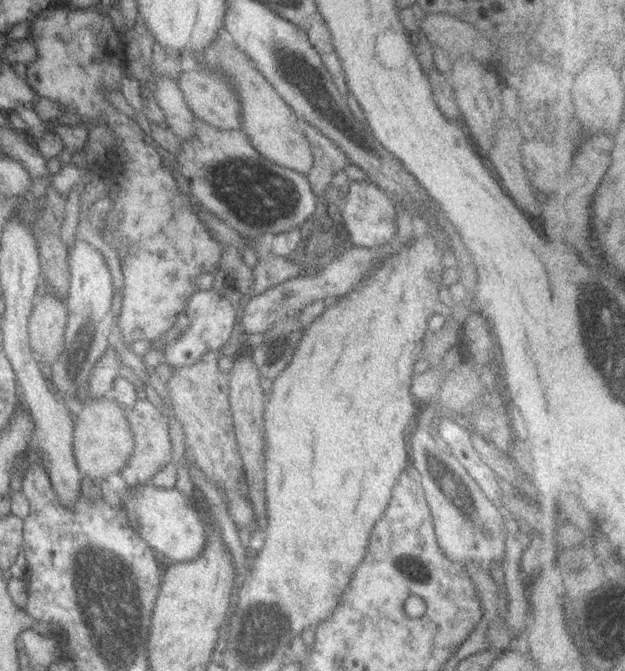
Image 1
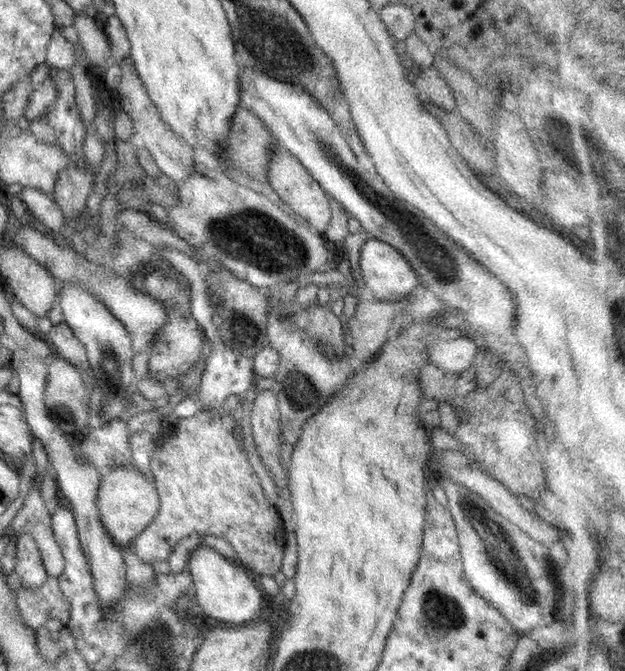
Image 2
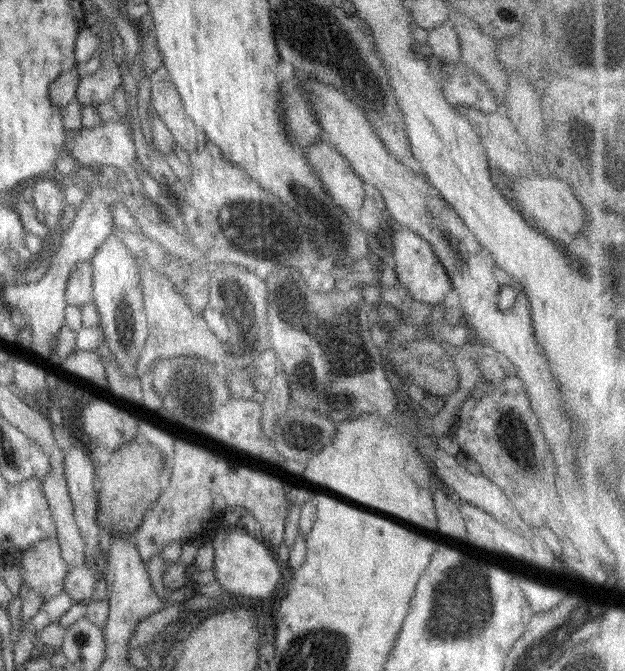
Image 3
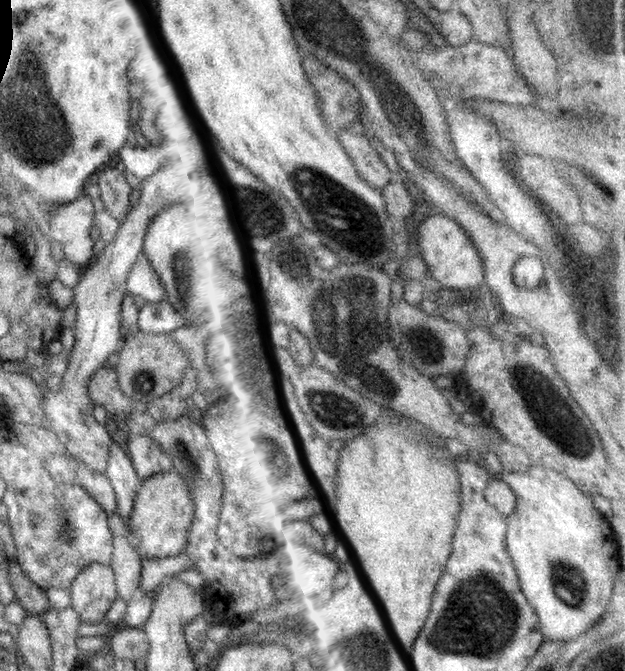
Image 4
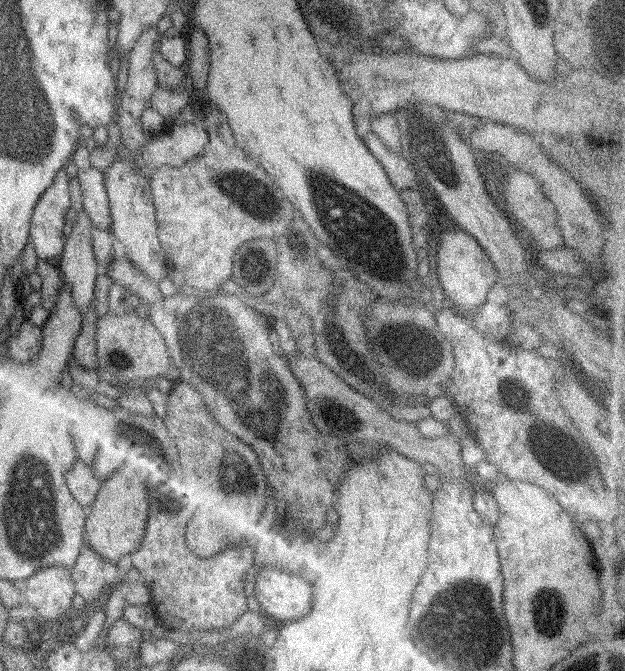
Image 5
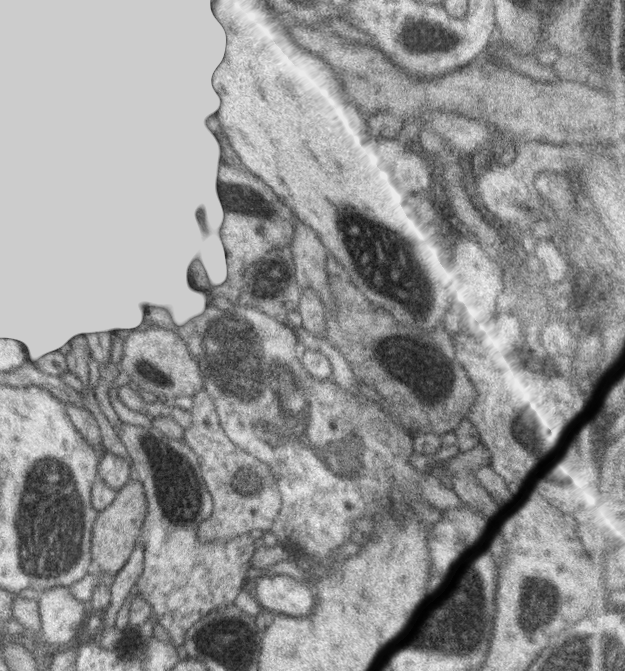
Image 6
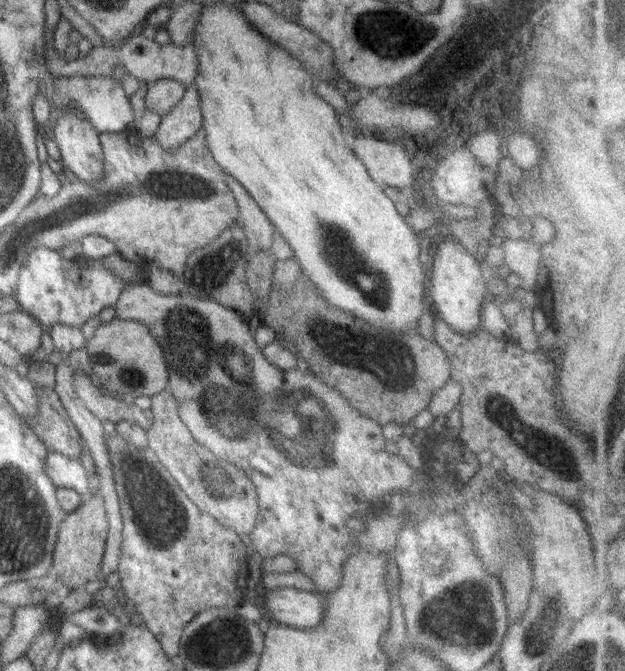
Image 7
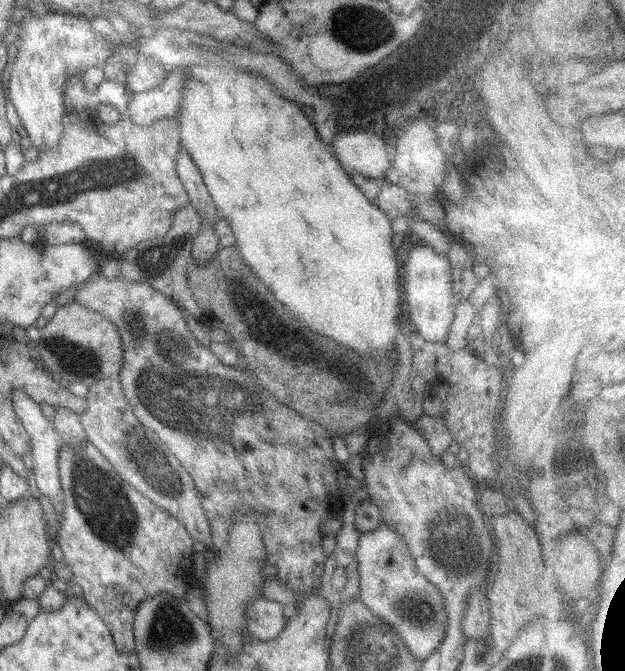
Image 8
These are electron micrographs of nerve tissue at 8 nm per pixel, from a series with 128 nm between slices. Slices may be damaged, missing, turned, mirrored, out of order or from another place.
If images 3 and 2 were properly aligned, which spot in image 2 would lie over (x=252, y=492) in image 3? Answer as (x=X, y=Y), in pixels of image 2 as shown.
(x=233, y=527)

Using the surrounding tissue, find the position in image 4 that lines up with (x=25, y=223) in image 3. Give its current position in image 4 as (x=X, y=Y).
(x=83, y=210)

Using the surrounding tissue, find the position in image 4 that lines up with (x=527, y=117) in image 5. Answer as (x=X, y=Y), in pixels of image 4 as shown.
(x=518, y=99)

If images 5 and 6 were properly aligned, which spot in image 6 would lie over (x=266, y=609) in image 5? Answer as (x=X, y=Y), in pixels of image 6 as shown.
(x=253, y=598)

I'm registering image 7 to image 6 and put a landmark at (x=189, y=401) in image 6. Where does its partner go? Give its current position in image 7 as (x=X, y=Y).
(x=149, y=396)

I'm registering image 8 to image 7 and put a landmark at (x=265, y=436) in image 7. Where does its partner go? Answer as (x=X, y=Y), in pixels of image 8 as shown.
(x=208, y=429)

